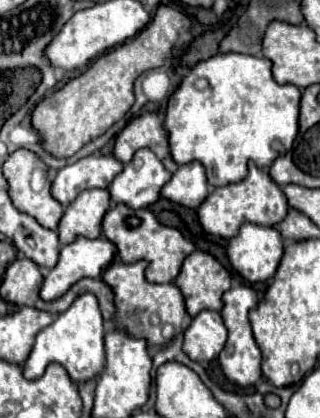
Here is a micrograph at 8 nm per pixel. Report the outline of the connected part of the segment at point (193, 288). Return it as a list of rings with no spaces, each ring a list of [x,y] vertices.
[[[193,251],[183,261],[175,285],[185,297],[187,313],[195,317],[203,309],[223,309],[221,297],[231,287],[231,275],[213,255],[205,251]]]

